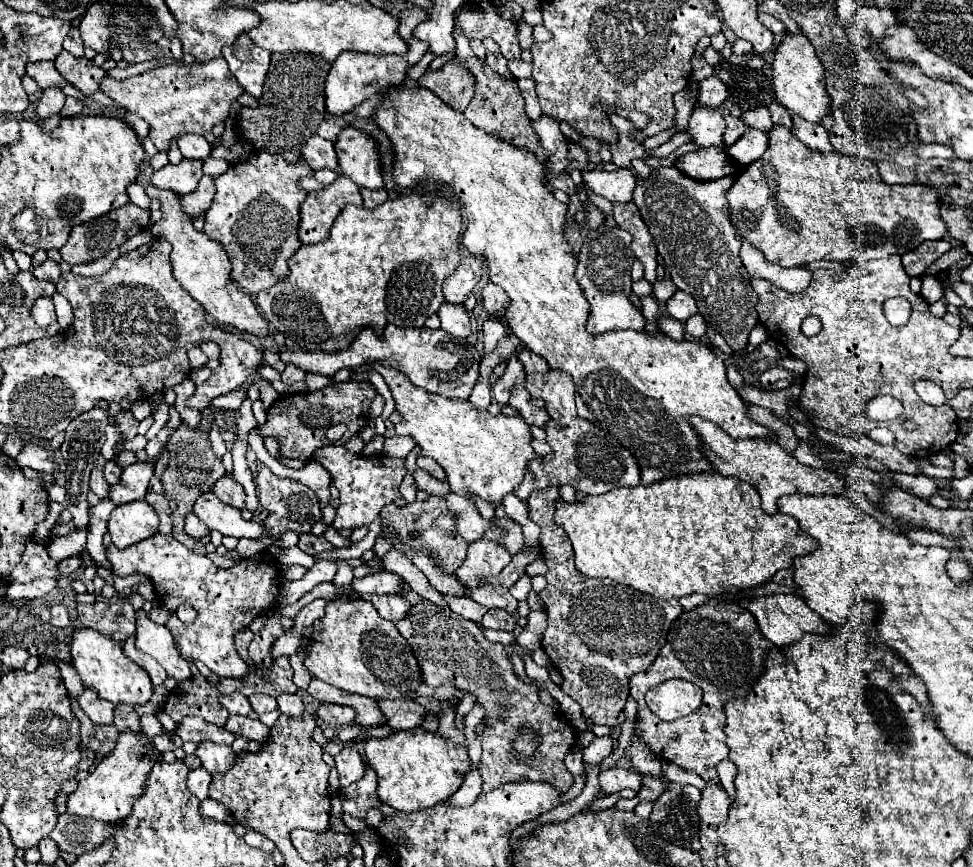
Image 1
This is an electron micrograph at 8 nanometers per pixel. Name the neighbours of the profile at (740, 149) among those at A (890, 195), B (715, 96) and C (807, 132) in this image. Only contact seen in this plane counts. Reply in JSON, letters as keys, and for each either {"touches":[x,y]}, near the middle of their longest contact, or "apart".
{"A":{"touches":[759,157]},"B":"apart","C":"apart"}

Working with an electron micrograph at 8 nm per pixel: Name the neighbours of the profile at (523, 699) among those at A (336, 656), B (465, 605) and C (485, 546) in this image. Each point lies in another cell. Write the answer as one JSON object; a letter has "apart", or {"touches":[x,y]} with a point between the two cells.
{"A":{"touches":[411,648]},"B":{"touches":[462,615]},"C":"apart"}

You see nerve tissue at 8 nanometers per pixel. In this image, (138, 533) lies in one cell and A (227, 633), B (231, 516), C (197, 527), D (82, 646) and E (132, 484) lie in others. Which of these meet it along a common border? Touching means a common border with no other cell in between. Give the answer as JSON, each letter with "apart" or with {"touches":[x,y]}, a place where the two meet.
{"A":{"touches":[132,544]},"B":"apart","C":"apart","D":"apart","E":{"touches":[129,501]}}

